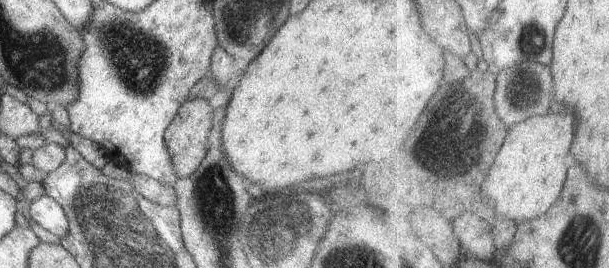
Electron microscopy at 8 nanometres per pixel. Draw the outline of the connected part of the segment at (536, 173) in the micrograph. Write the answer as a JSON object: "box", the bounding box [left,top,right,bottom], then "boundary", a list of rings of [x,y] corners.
{"box":[483,114,575,225],"boundary":[[[549,114],[531,118],[511,130],[509,142],[503,146],[497,164],[483,186],[485,196],[497,208],[499,216],[511,218],[520,225],[525,220],[547,214],[557,204],[569,178],[567,158],[575,142],[575,122],[575,114]]]}

